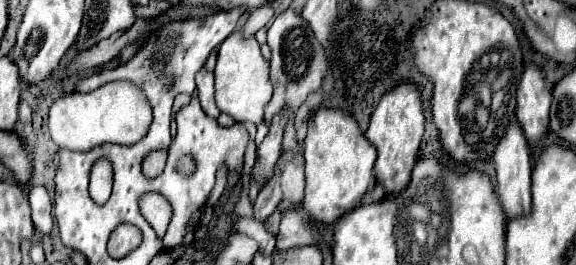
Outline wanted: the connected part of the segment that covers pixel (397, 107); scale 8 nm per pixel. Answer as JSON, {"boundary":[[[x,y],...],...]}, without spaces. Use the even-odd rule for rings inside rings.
{"boundary":[[[401,82],[393,90],[385,92],[381,96],[381,102],[377,104],[375,112],[371,114],[369,128],[365,136],[369,142],[377,148],[377,160],[375,160],[375,178],[385,186],[387,196],[397,196],[411,178],[411,170],[419,156],[419,144],[423,136],[423,102],[417,84],[413,82]]]}

